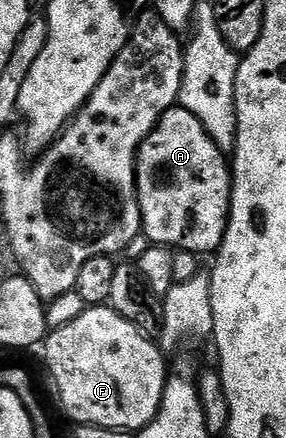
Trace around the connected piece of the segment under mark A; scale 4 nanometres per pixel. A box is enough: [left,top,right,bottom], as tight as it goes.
[135,104,233,256]

